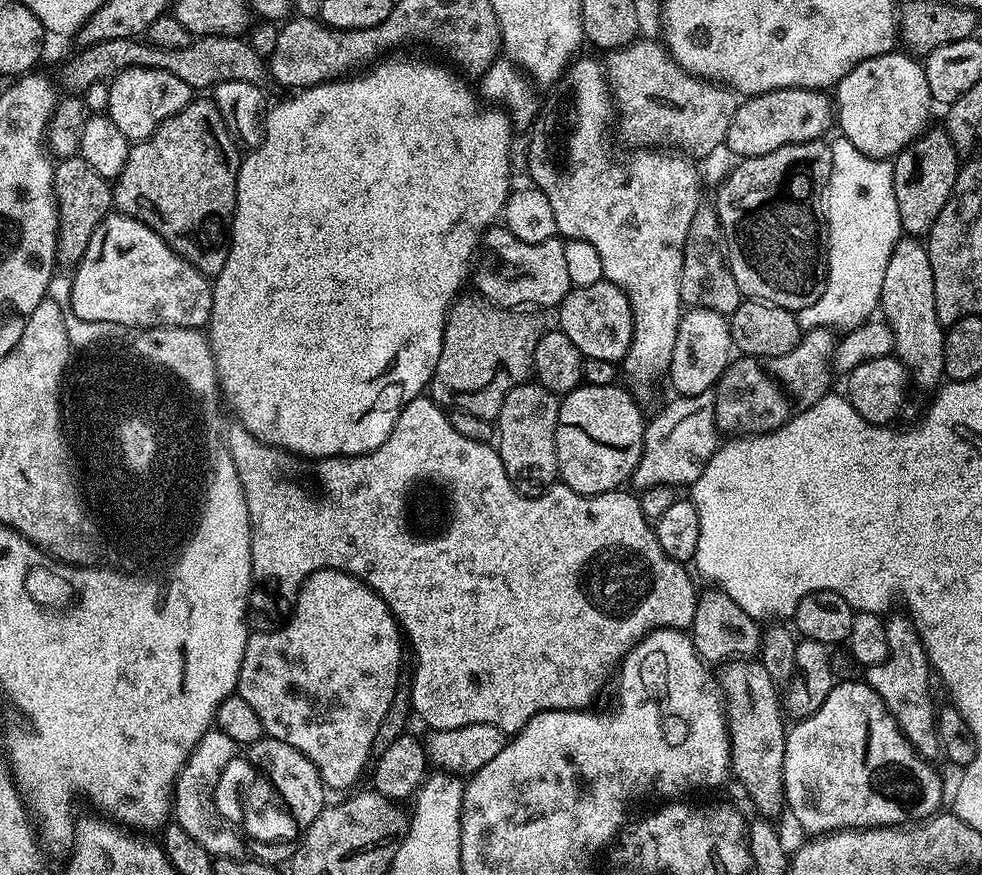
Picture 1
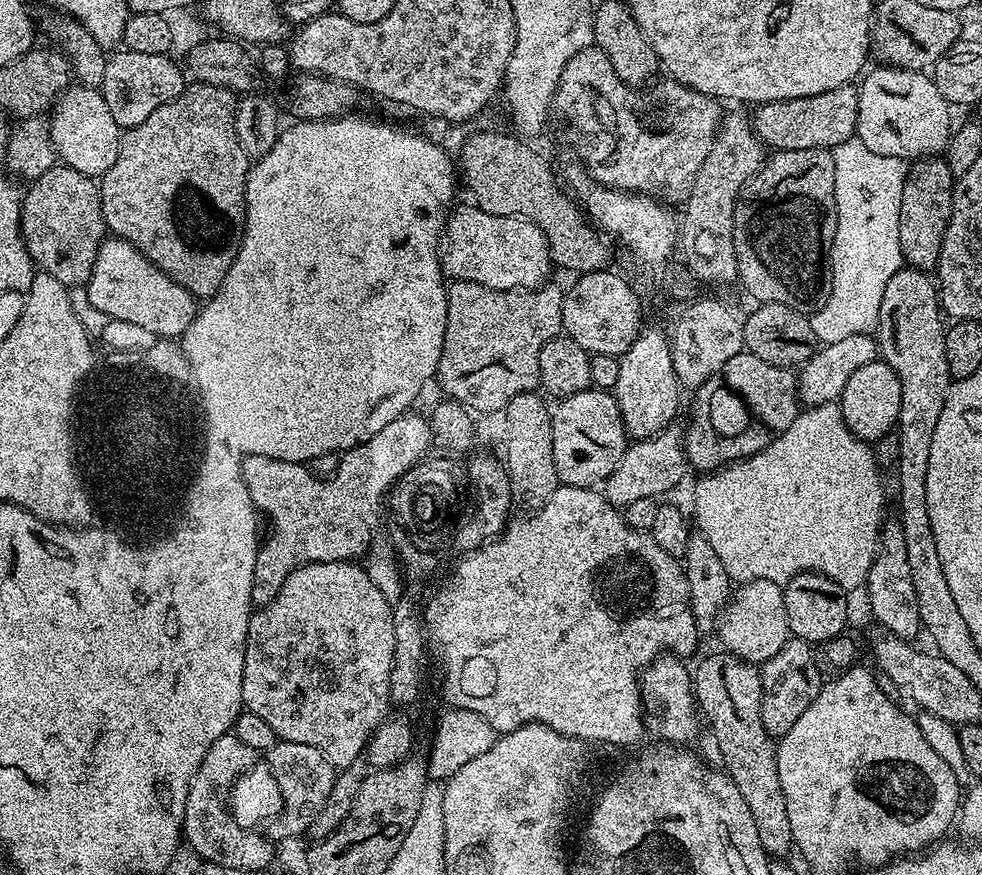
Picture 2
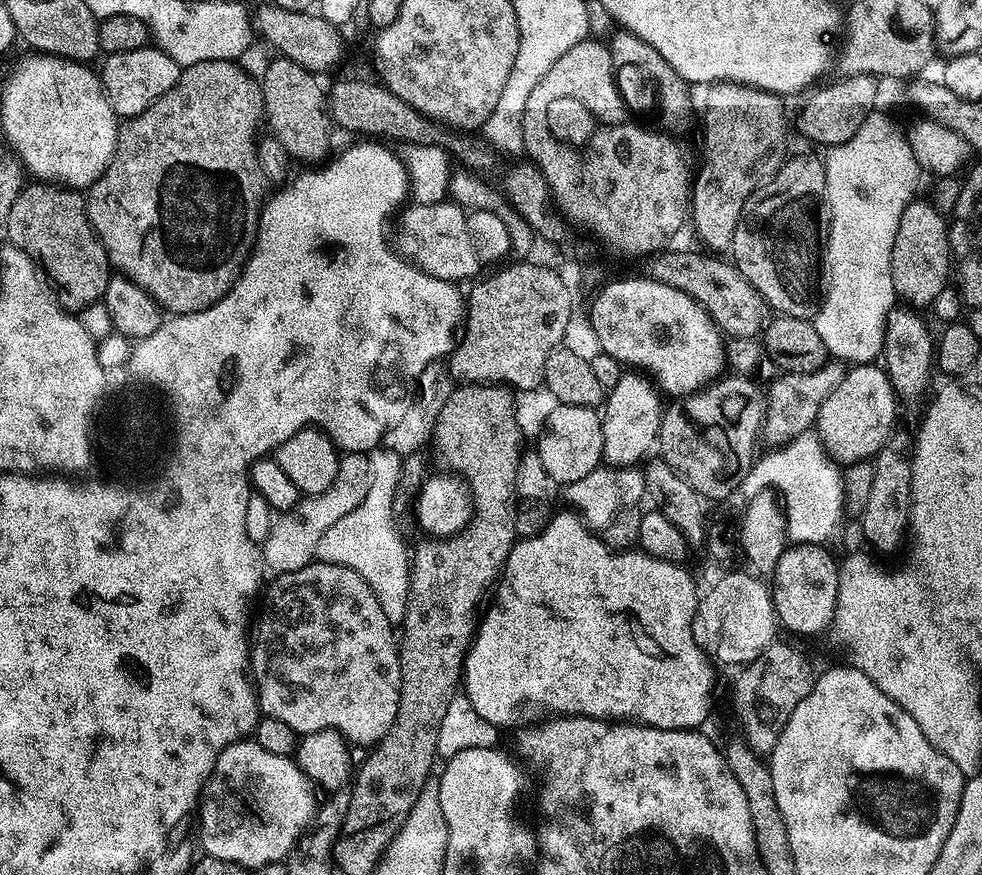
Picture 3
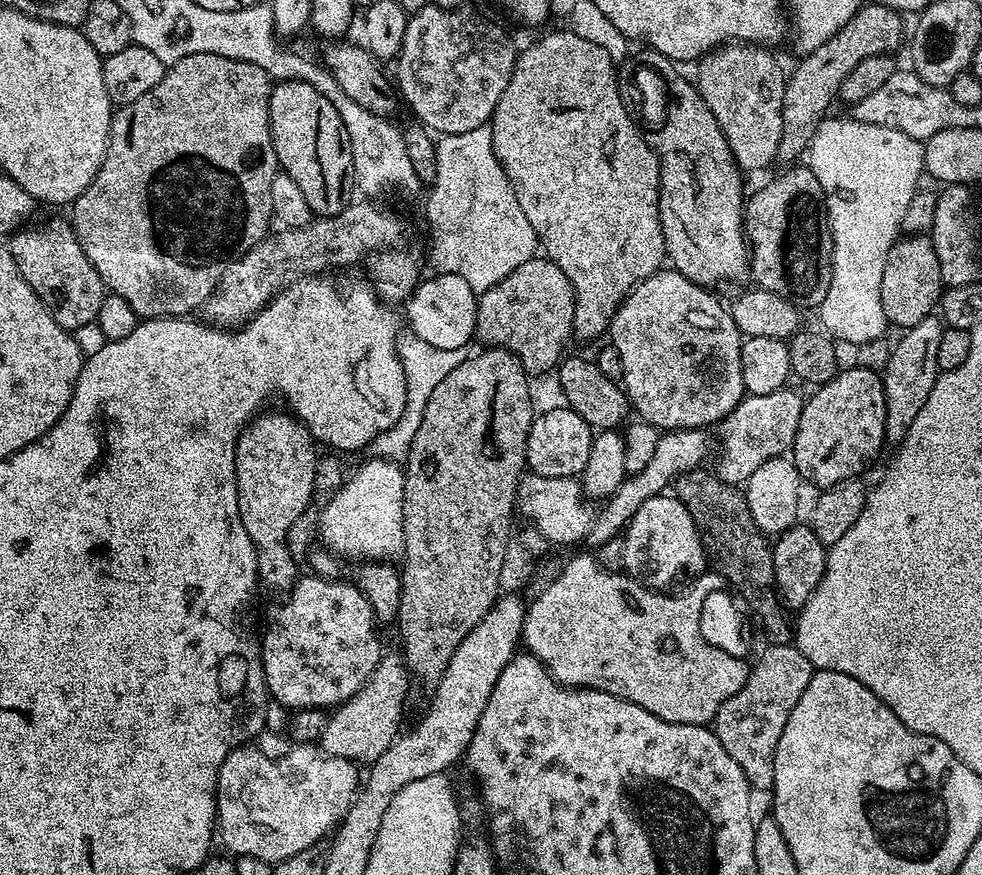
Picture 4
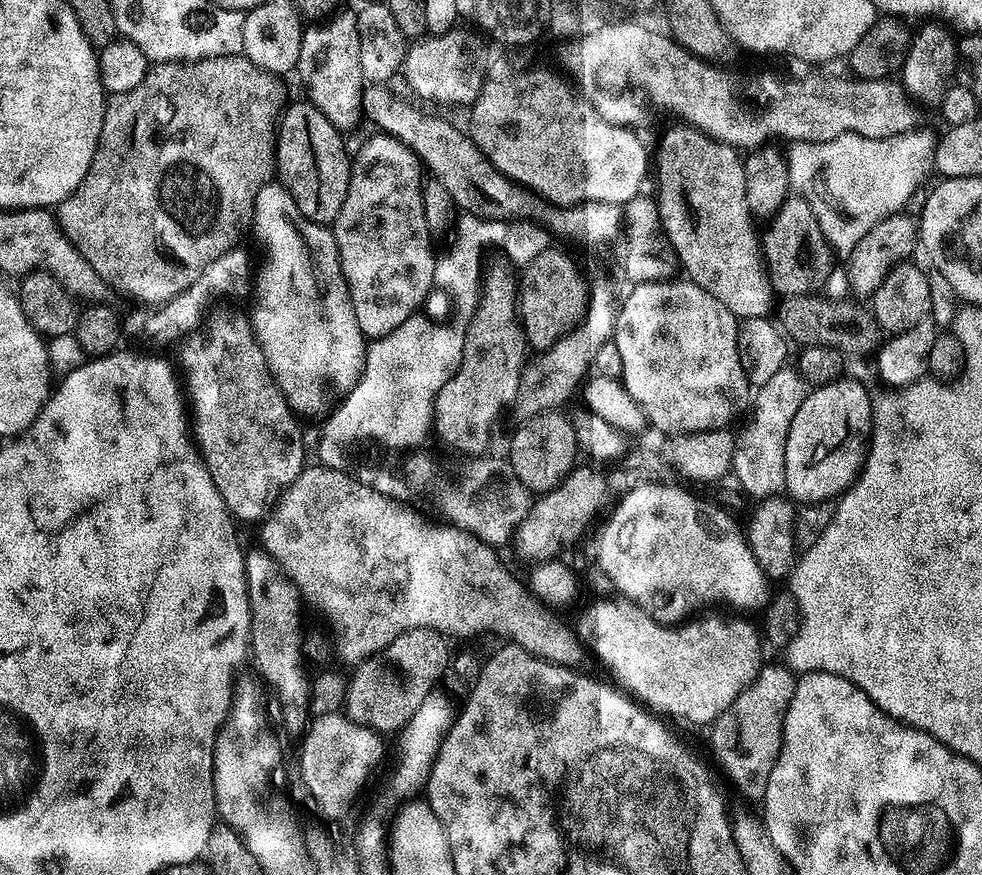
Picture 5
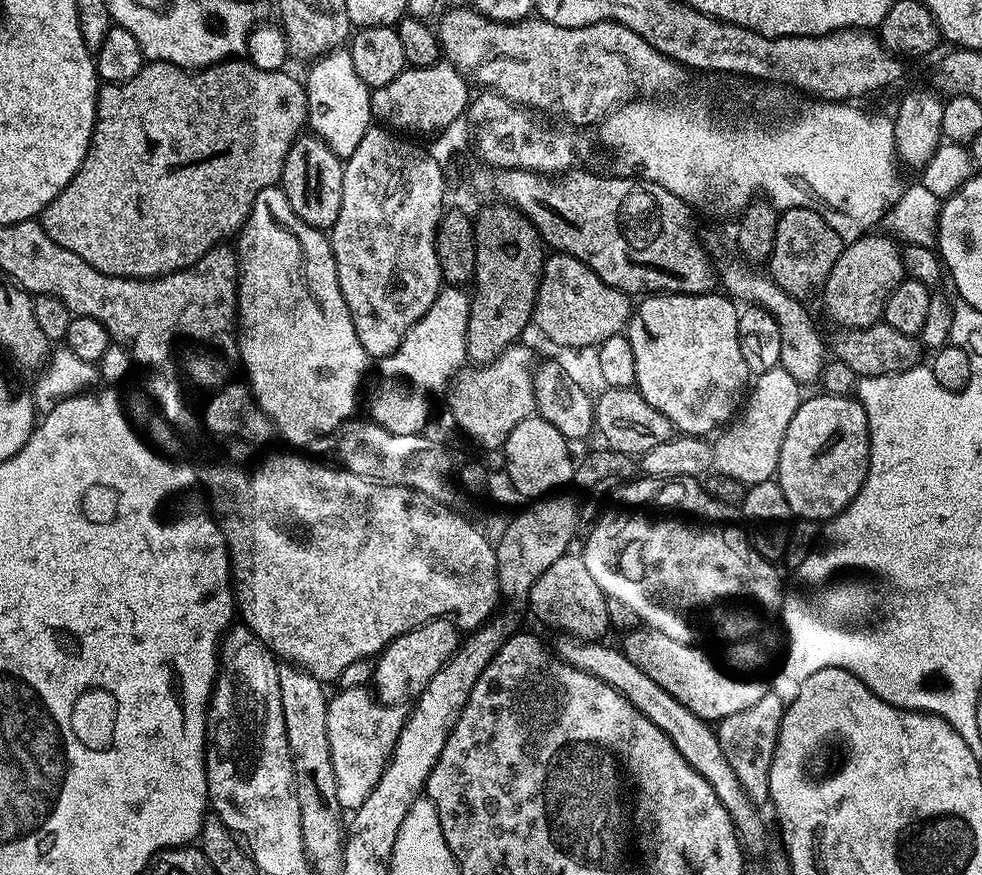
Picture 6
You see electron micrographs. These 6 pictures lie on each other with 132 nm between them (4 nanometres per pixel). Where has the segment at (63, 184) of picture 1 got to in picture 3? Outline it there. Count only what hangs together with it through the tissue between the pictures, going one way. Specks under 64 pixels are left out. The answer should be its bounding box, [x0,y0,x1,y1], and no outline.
[6,182,110,314]

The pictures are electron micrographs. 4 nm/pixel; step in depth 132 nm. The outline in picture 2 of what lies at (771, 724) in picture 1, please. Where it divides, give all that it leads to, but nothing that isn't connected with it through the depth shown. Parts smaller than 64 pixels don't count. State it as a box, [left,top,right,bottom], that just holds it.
[692,650,794,858]

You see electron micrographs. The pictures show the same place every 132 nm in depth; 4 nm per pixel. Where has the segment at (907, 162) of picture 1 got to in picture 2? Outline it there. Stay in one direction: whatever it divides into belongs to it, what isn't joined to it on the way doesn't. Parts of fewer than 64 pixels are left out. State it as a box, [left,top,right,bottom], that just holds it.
[898,156,954,270]

